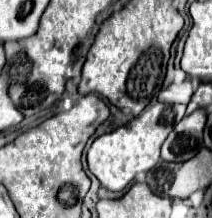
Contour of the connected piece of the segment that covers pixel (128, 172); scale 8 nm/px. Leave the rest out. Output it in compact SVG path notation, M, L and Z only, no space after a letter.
M151 101L141 115L131 119L127 125L97 137L87 151L89 171L101 181L101 185L109 191L123 191L139 173L151 171L159 161L159 149L173 125L185 115L185 105L165 105L159 101Z

